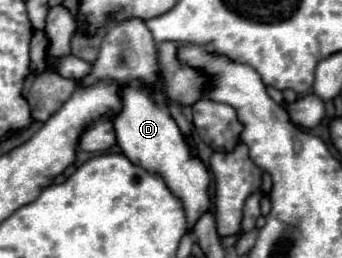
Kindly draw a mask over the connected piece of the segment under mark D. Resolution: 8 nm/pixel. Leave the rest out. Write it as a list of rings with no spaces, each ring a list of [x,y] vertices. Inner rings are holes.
[[[133,85],[121,91],[121,99],[123,99],[123,109],[113,119],[113,125],[117,129],[117,145],[129,157],[129,161],[133,161],[135,165],[147,169],[149,173],[165,181],[171,193],[185,207],[187,233],[191,233],[199,217],[211,209],[211,195],[209,195],[211,177],[207,167],[199,157],[193,155],[191,147],[187,145],[187,137],[181,133],[181,129],[177,127],[175,119],[167,109],[157,109],[157,105],[153,105],[153,101],[149,101],[149,97],[141,93],[141,89],[133,89]]]

